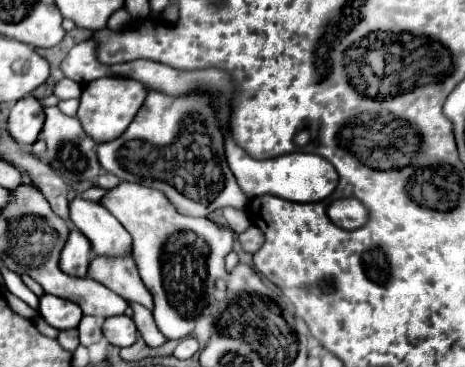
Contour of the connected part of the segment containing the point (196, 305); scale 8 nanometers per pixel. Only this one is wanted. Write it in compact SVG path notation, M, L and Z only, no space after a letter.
M121 183L115 189L111 189L101 203L111 211L111 215L117 217L117 221L129 231L133 237L133 257L139 267L139 275L149 289L153 297L153 317L159 327L159 331L167 339L183 339L193 333L195 321L199 317L211 315L211 311L217 307L215 301L215 281L225 275L225 257L233 251L233 233L231 229L225 229L223 225L217 225L211 219L195 219L187 217L175 211L175 207L169 203L169 199L151 187L143 187L139 183Z

